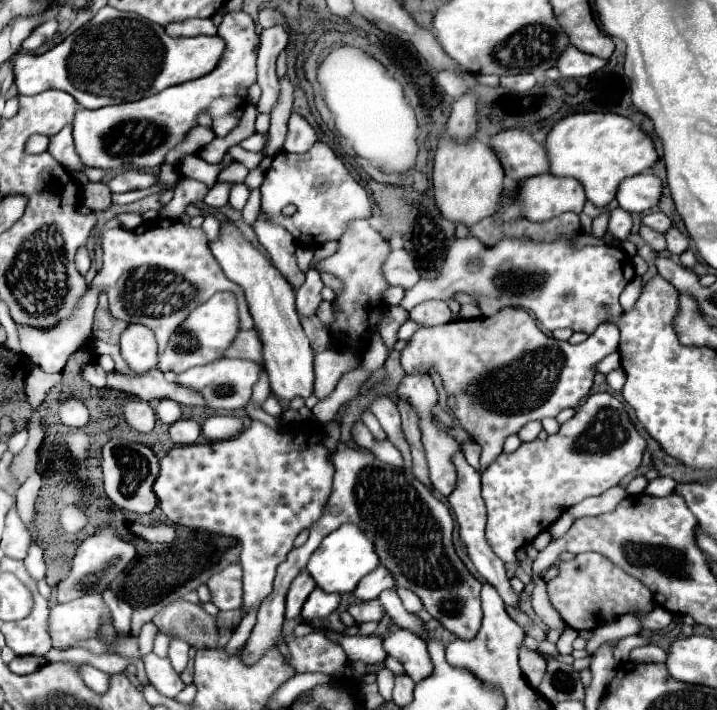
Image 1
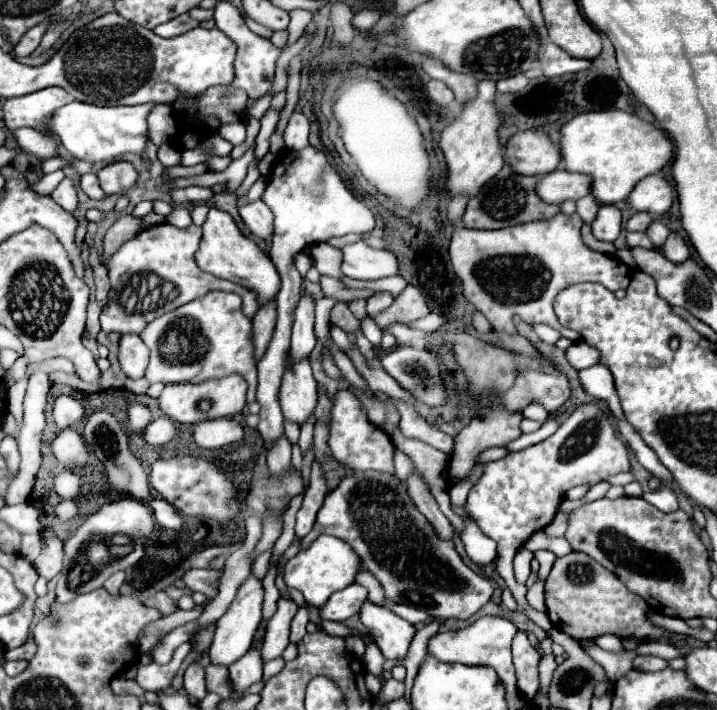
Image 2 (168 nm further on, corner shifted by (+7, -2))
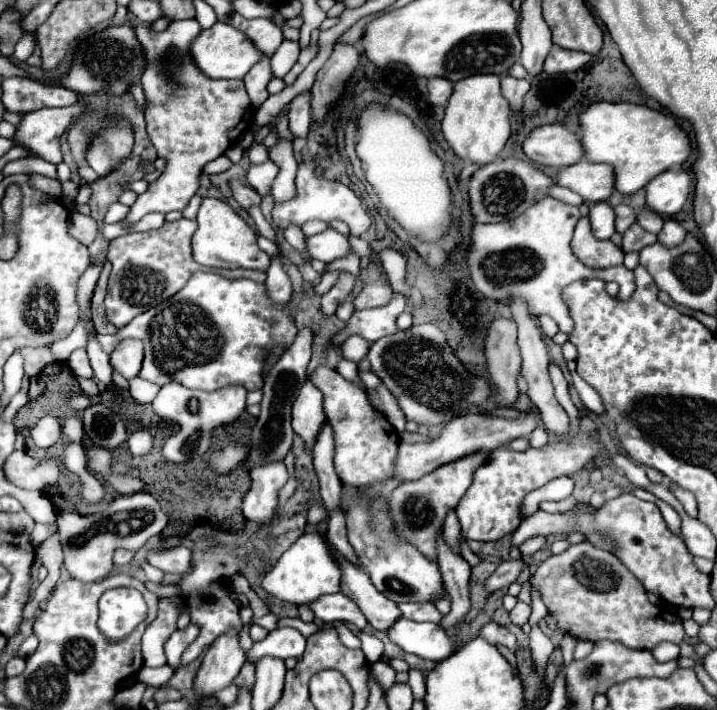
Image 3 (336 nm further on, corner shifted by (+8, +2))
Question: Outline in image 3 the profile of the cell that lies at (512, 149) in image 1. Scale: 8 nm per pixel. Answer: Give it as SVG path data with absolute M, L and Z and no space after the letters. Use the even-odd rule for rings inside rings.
M560 123L534 129L524 141L524 153L538 165L558 169L578 163L584 157L580 135Z

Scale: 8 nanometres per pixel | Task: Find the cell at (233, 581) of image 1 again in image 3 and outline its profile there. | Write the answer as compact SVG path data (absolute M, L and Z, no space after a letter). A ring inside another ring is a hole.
M178 545L170 549L150 549L146 553L146 561L164 573L184 575L190 571L190 555L188 547Z

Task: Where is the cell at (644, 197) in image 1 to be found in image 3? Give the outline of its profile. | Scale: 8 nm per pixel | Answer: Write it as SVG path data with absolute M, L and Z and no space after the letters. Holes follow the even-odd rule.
M668 169L646 185L646 205L660 215L678 213L690 195L692 177L684 169Z

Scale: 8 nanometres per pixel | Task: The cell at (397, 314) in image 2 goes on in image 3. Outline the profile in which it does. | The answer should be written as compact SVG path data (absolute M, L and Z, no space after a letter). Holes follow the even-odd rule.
M372 263L366 269L360 269L360 281L364 283L364 289L354 299L356 309L382 307L392 299L394 291L388 283L384 283L382 273L384 273L384 269L380 265L372 265Z

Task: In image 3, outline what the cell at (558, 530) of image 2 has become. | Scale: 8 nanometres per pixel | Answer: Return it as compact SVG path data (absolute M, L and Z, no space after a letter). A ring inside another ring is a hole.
M532 537L532 539L528 539L528 541L524 541L524 543L520 545L520 553L522 553L522 555L532 555L532 553L536 553L538 549L542 549L544 543L546 543L546 537Z

